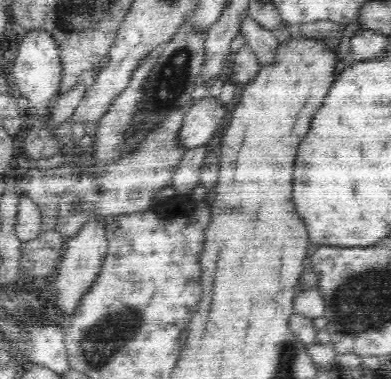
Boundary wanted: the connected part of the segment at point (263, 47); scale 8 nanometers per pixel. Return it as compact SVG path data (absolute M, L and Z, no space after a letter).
M247 16L240 22L240 32L258 56L260 65L274 63L275 49L279 44L275 31L263 28L258 22Z

